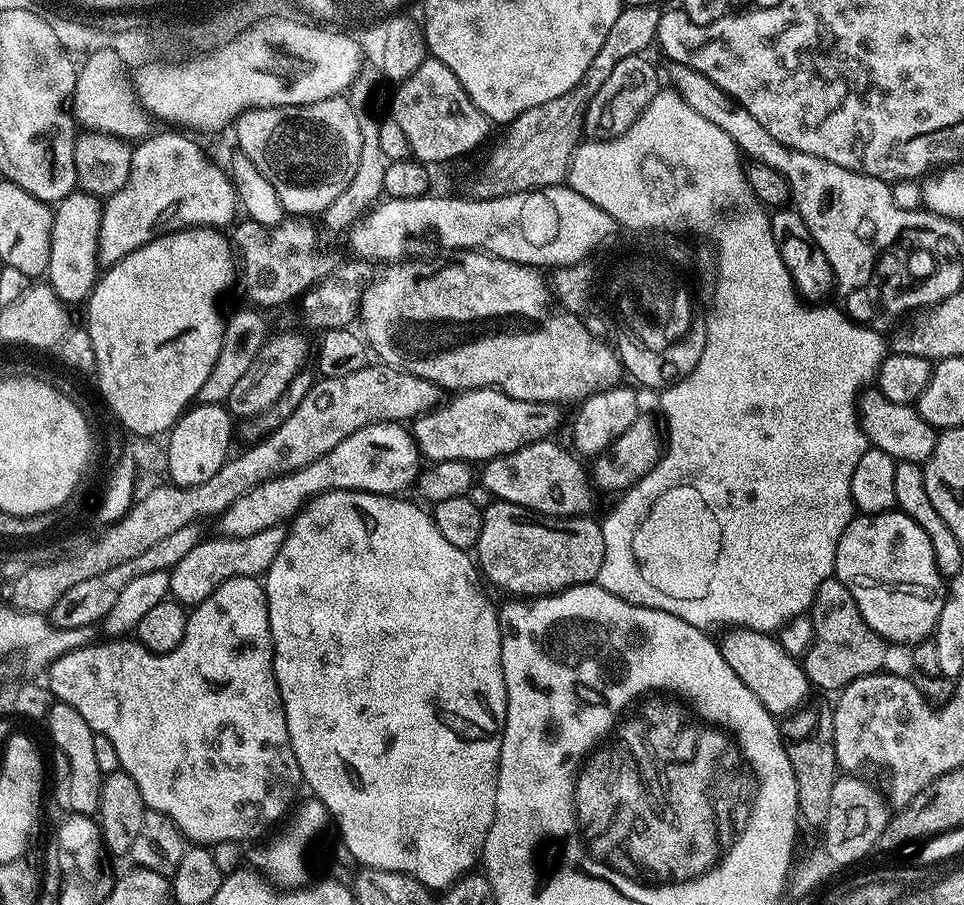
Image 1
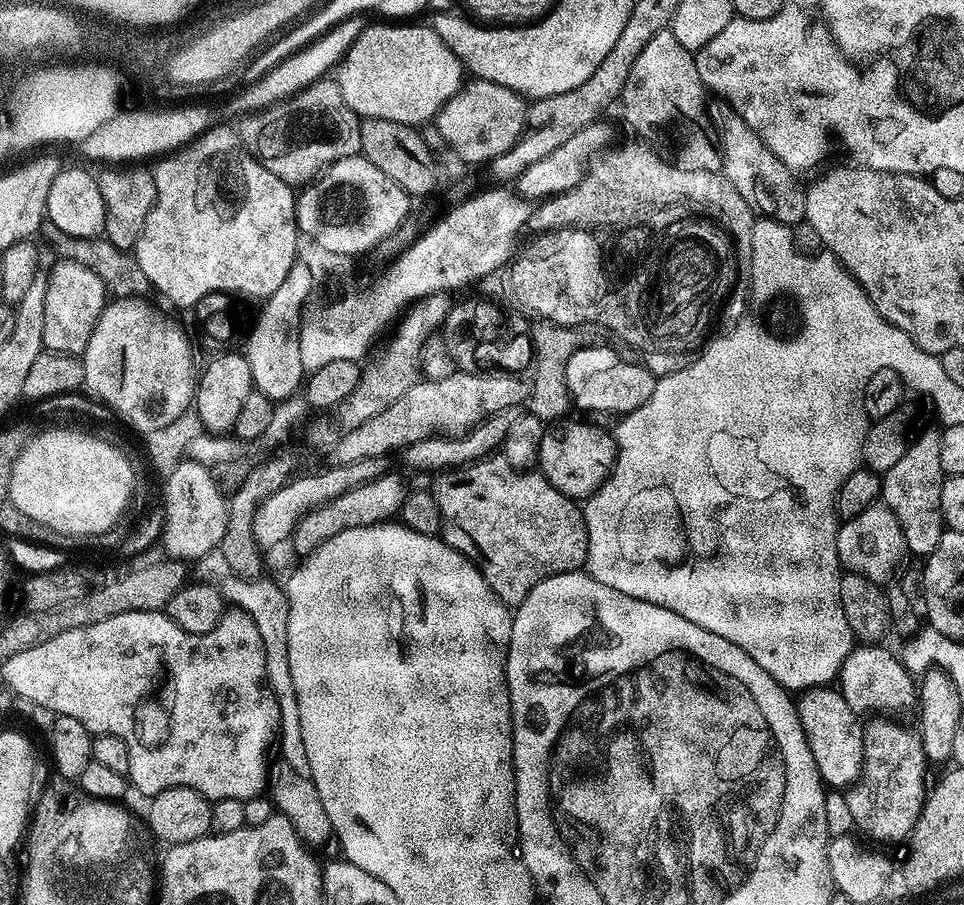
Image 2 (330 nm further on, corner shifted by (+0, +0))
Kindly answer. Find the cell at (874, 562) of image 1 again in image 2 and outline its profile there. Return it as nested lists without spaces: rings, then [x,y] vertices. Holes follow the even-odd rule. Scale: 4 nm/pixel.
[[[883,502],[871,504],[862,510],[862,514],[858,514],[858,518],[843,521],[836,529],[836,545],[840,563],[848,572],[857,572],[881,586],[888,584],[897,575],[906,560],[902,526],[898,526],[898,518],[894,518],[892,511]]]

